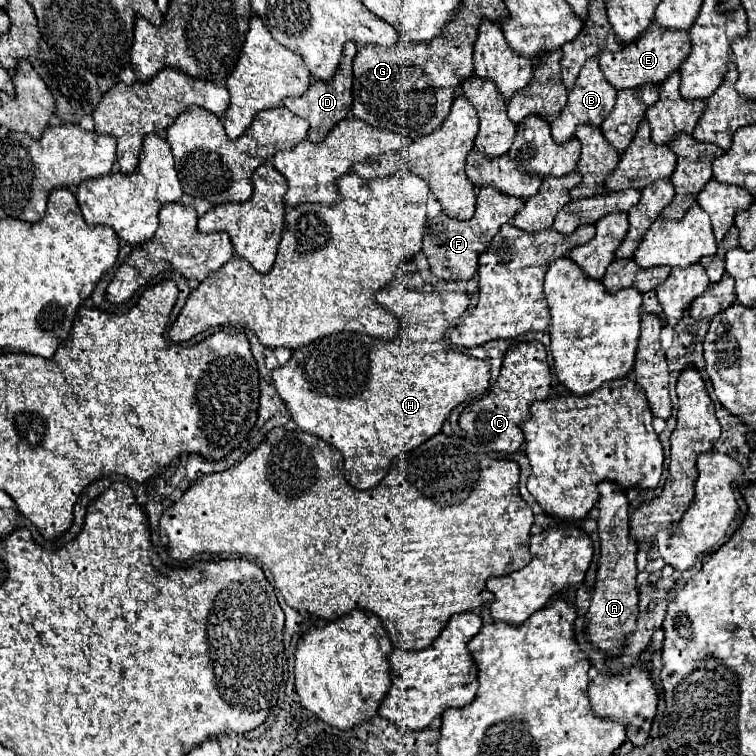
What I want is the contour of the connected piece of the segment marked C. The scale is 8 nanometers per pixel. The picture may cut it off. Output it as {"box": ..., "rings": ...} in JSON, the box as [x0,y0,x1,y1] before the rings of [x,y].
{"box":[460,342,550,452],"rings":[[[516,342],[504,354],[502,370],[492,390],[480,400],[468,404],[460,414],[460,428],[486,448],[494,452],[516,452],[524,444],[520,422],[530,418],[530,406],[534,400],[546,400],[550,392],[550,366],[546,362],[546,348],[542,342]]]}

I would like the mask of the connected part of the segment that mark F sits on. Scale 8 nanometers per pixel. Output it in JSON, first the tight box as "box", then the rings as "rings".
{"box":[422,188,524,282],"rings":[[[480,188],[474,218],[454,220],[452,216],[446,216],[446,212],[440,212],[436,218],[430,218],[426,222],[422,250],[430,262],[432,274],[452,282],[470,280],[476,274],[478,256],[488,248],[490,240],[498,234],[500,226],[514,218],[522,206],[524,200],[518,200],[516,196],[502,196],[502,192],[494,192],[494,188]]]}

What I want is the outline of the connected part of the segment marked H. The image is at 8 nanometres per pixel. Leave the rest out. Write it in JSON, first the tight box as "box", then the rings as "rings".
{"box":[272,284,490,488],"rings":[[[402,284],[386,286],[376,292],[376,302],[390,310],[400,322],[400,336],[394,342],[378,340],[368,334],[340,332],[324,336],[312,344],[306,344],[292,352],[292,358],[272,370],[274,386],[280,398],[288,404],[292,420],[314,436],[324,438],[338,448],[344,456],[346,480],[354,488],[372,488],[388,472],[392,458],[400,454],[400,448],[416,448],[434,436],[448,414],[462,402],[480,398],[490,382],[490,364],[472,356],[466,356],[454,348],[446,348],[446,330],[462,316],[470,304],[466,292],[418,292],[408,290]]]}

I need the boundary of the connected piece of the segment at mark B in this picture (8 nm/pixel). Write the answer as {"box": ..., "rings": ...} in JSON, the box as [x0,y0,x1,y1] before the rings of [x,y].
{"box":[552,58,616,144],"rings":[[[598,58],[588,60],[588,62],[582,66],[582,72],[578,74],[578,80],[576,80],[574,88],[572,88],[570,94],[568,94],[566,106],[562,108],[562,112],[558,114],[558,118],[556,118],[554,124],[552,124],[552,136],[554,136],[554,140],[556,140],[558,144],[570,140],[570,138],[574,136],[576,128],[582,126],[582,124],[600,126],[602,120],[612,112],[614,104],[616,104],[616,92],[614,92],[614,88],[610,88],[610,82],[602,76]]]}

